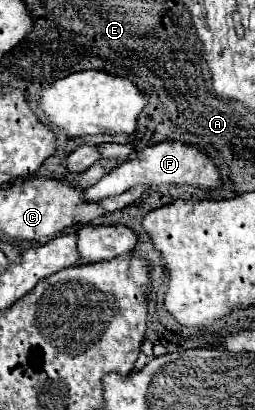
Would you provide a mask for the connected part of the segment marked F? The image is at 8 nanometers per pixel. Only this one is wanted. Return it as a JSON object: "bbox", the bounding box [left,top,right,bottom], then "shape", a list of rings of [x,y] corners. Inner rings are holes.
{"bbox":[85,141,219,201],"shape":[[[163,141],[157,145],[149,145],[145,147],[139,157],[129,159],[125,163],[121,163],[119,167],[111,169],[109,173],[105,173],[99,183],[87,187],[85,199],[87,201],[101,201],[105,197],[111,195],[121,195],[123,191],[129,191],[137,185],[193,185],[193,187],[201,187],[201,189],[215,189],[219,187],[219,173],[217,167],[195,147],[183,145],[181,141]]]}

